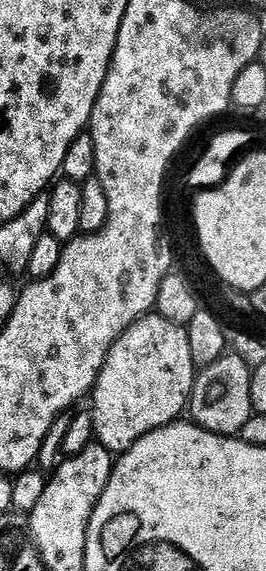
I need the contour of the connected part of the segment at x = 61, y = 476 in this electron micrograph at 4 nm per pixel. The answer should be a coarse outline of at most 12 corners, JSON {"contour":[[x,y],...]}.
{"contour":[[94,440],[63,462],[27,518],[41,546],[86,541],[115,455]]}

